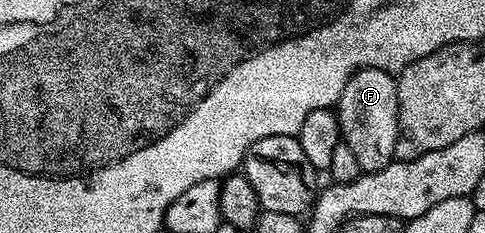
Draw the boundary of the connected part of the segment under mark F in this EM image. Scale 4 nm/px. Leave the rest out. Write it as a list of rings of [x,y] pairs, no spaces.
[[[359,68],[348,79],[334,111],[340,120],[342,143],[358,157],[361,173],[382,170],[392,163],[398,142],[397,77],[377,68]]]

